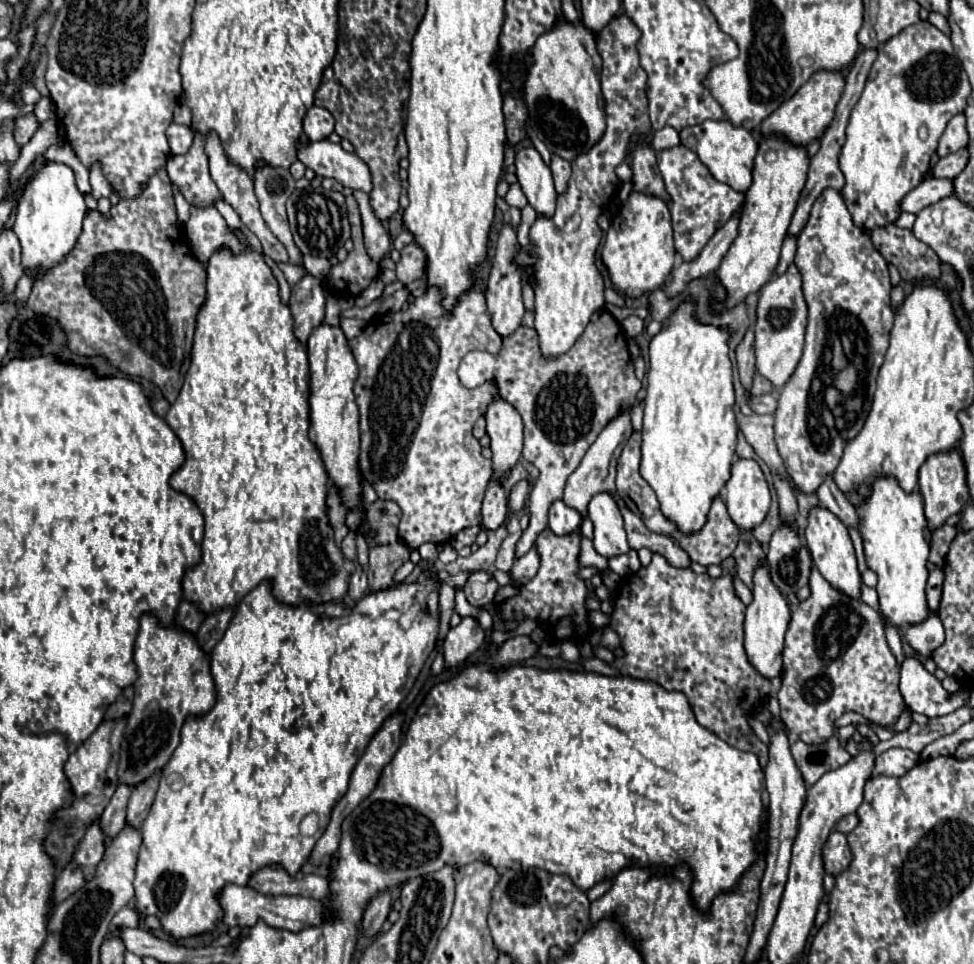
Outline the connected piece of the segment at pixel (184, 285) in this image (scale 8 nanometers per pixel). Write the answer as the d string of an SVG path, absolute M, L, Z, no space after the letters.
M160 168L138 198L120 200L112 206L110 220L102 218L96 210L88 210L74 250L60 266L48 270L42 280L34 282L28 298L28 306L38 316L48 316L58 322L72 354L104 356L120 372L154 382L170 404L178 398L180 386L184 384L184 355L188 357L192 349L196 316L206 298L202 264L190 252L188 244L180 244L178 238L180 230L176 224L172 184L166 170Z

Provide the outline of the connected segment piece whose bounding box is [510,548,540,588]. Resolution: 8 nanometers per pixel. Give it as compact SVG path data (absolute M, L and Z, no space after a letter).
M532 548L528 554L524 554L522 558L518 558L510 570L510 576L514 578L514 584L516 588L520 588L522 584L526 584L528 580L532 580L538 572L538 566L540 566L540 560L538 560L538 552L536 548Z

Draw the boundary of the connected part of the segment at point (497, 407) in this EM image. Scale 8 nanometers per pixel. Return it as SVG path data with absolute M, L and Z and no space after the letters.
M498 400L488 406L486 424L492 440L490 448L496 482L502 486L508 470L512 470L522 456L522 418L508 402Z

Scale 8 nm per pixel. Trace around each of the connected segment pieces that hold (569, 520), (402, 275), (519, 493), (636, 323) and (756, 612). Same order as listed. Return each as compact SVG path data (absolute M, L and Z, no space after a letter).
M556 500L552 502L550 512L548 512L548 526L550 530L554 530L556 536L562 536L566 532L580 528L580 514L568 508L562 500Z
M412 242L408 244L402 252L400 252L400 260L396 262L396 276L402 284L410 284L414 282L416 278L422 278L424 274L424 264L426 264L426 258L424 258L424 252Z
M520 482L512 492L510 492L510 508L518 510L524 506L526 502L526 494L528 494L528 484L526 482Z
M628 316L624 322L622 322L622 328L624 328L624 334L634 338L638 336L640 332L644 332L644 320L638 318L638 316Z
M758 568L754 574L754 600L746 608L746 620L744 620L744 648L748 654L748 662L754 666L754 670L772 680L782 674L782 648L784 648L784 634L786 626L790 622L790 606L786 598L780 594L780 590L772 584L768 570Z

